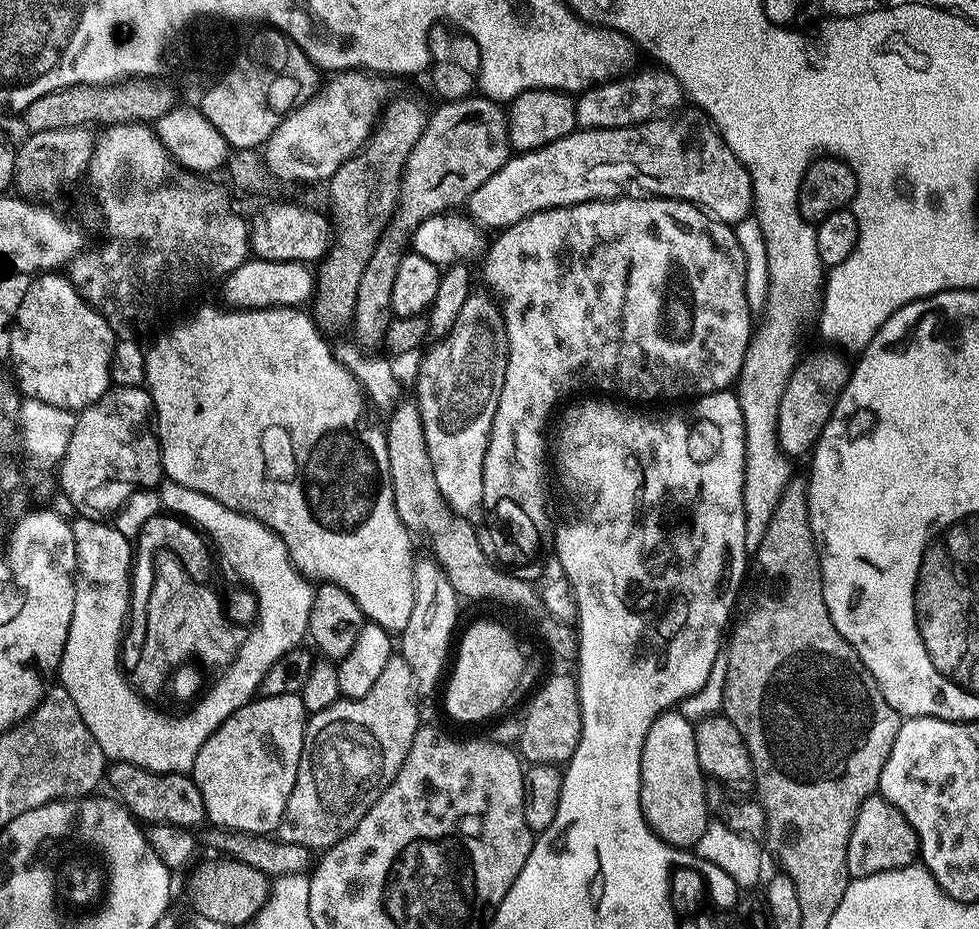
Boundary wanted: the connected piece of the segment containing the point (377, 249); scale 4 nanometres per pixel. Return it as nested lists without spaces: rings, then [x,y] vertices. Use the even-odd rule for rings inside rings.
[[[473,94],[464,100],[450,100],[439,106],[441,108],[433,116],[431,113],[427,117],[418,142],[414,142],[414,150],[410,150],[392,219],[374,246],[366,270],[362,270],[362,282],[358,282],[354,333],[368,350],[375,349],[372,348],[375,344],[383,345],[388,325],[394,319],[394,278],[398,278],[402,258],[409,251],[412,233],[426,222],[426,218],[459,209],[474,190],[478,190],[486,178],[498,174],[510,158],[508,117],[497,101],[483,94]]]

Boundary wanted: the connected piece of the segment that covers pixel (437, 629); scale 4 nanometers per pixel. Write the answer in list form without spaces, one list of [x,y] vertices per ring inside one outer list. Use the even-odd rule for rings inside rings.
[[[436,562],[429,563],[416,564],[414,610],[410,610],[410,622],[406,622],[403,632],[398,636],[399,655],[403,656],[410,666],[415,687],[421,693],[434,691],[440,675],[441,680],[445,675],[446,665],[454,648],[454,637],[458,632],[456,619],[460,616],[462,605],[462,600],[448,581],[447,574]]]

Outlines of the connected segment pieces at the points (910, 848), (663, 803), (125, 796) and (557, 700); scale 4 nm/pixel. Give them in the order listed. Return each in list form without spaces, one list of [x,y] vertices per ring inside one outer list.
[[[873,794],[869,800],[862,802],[862,810],[858,810],[858,818],[854,822],[846,854],[849,877],[869,876],[895,868],[909,868],[917,863],[919,855],[920,839],[916,837],[916,831],[899,809],[879,794]]]
[[[669,710],[660,713],[660,717],[650,726],[646,734],[646,742],[642,750],[640,763],[640,805],[642,814],[652,831],[673,848],[681,850],[695,849],[698,838],[706,830],[710,822],[710,805],[706,795],[706,774],[700,769],[696,753],[696,730],[690,721],[679,712]]]
[[[118,760],[107,765],[106,784],[116,791],[113,792],[115,799],[145,825],[173,824],[195,829],[196,824],[205,823],[202,794],[191,775],[183,772],[151,772],[142,766]]]
[[[552,676],[548,681],[546,680],[535,689],[531,697],[533,700],[528,704],[524,725],[520,728],[518,752],[529,765],[554,764],[560,766],[571,760],[582,734],[580,685],[573,677],[571,680],[568,676]]]

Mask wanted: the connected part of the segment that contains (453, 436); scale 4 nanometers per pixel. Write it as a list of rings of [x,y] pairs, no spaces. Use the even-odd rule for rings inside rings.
[[[488,294],[468,296],[447,336],[431,346],[433,348],[425,354],[420,373],[416,376],[414,403],[420,410],[434,478],[438,478],[442,496],[456,513],[471,514],[476,507],[484,504],[484,459],[500,397],[498,389],[504,384],[508,361],[508,335],[499,303]]]

